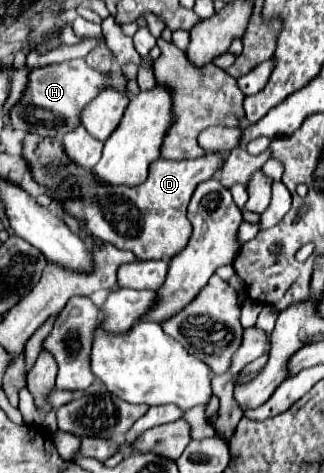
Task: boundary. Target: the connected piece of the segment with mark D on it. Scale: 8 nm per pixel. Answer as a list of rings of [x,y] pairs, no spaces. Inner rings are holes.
[[[26,134],[24,142],[24,160],[32,178],[40,182],[52,194],[60,194],[60,204],[72,218],[86,224],[86,228],[114,244],[116,248],[134,252],[140,260],[160,260],[172,258],[180,252],[190,238],[190,222],[186,218],[186,208],[192,196],[192,190],[212,178],[222,170],[226,162],[224,152],[206,152],[196,160],[166,160],[158,158],[150,166],[148,180],[140,186],[108,186],[92,174],[92,170],[82,170],[64,154],[64,146],[58,138],[40,138],[38,134]]]

